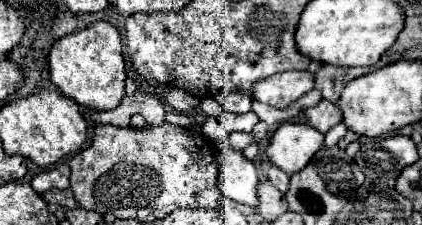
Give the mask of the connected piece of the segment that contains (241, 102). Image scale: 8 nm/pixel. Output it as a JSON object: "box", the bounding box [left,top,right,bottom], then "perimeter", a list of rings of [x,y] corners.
{"box":[217,92,251,114],"perimeter":[[[231,92],[229,96],[217,96],[217,102],[225,112],[233,114],[243,114],[249,112],[251,108],[251,94],[249,92]]]}

